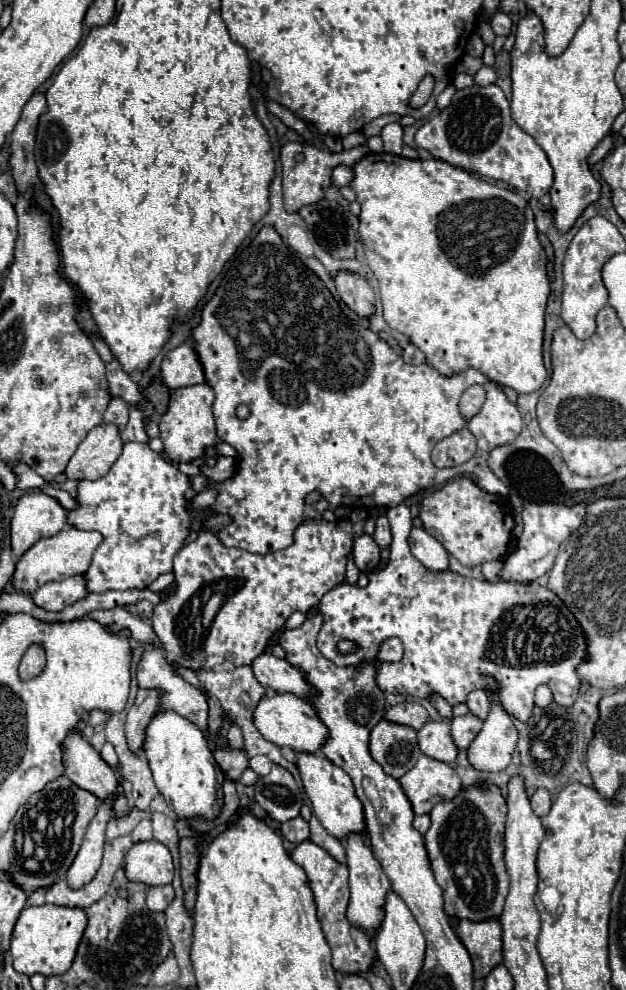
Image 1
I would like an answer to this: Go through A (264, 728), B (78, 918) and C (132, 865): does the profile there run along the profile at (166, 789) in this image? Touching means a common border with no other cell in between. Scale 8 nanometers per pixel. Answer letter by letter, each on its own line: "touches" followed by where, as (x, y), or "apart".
A: apart
B: apart
C: apart

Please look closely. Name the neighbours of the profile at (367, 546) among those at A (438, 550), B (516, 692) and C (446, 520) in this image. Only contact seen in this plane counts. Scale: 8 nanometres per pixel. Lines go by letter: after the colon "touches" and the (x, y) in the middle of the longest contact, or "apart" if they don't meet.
A: apart
B: touches (375, 568)
C: apart

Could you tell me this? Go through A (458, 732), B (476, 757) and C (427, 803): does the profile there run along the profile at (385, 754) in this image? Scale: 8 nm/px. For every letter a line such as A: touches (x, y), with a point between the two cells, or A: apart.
A: apart
B: apart
C: touches (411, 768)

